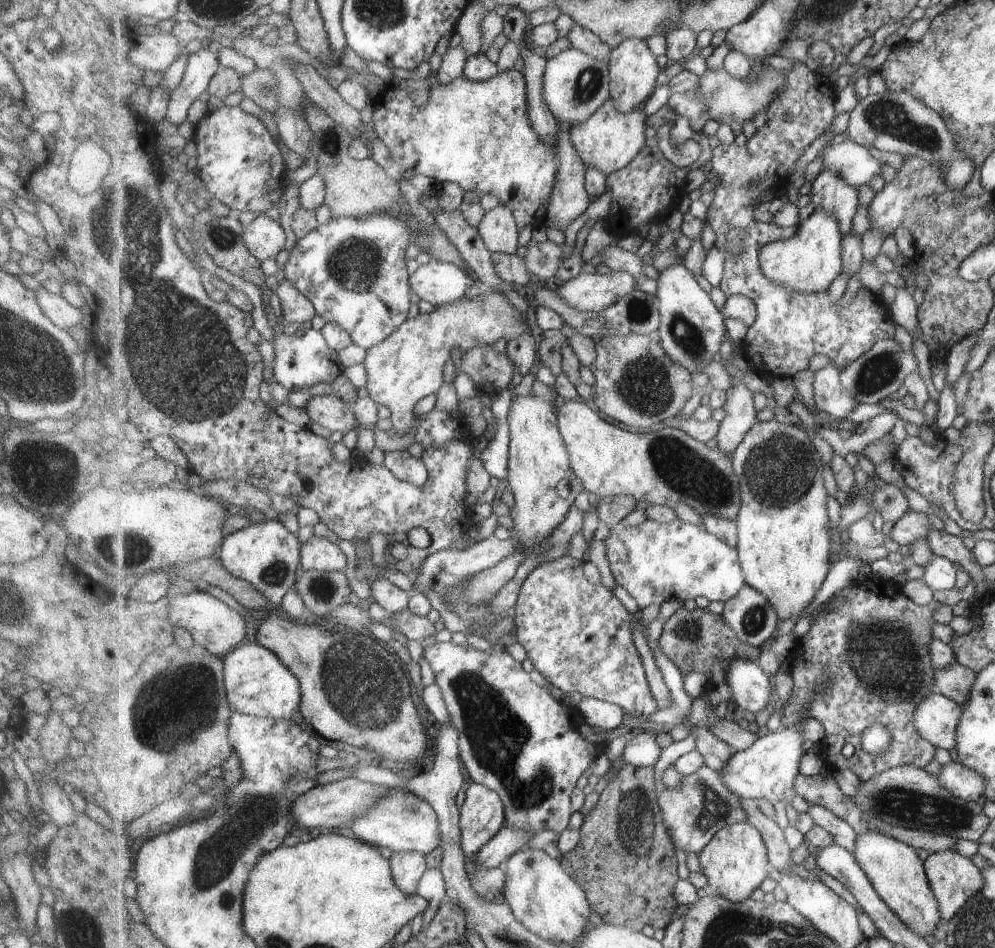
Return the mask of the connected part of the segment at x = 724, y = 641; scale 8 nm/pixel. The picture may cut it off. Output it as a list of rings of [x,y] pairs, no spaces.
[[[682,607],[671,614],[662,628],[659,645],[662,652],[679,668],[681,674],[701,672],[710,681],[713,676],[713,666],[717,662],[721,663],[726,672],[728,664],[731,664],[735,658],[749,658],[757,661],[761,657],[759,648],[747,646],[739,640],[735,629],[727,624],[722,614],[699,607],[694,610]]]

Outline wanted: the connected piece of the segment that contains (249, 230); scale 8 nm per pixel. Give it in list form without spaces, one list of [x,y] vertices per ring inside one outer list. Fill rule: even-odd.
[[[258,215],[245,230],[243,238],[247,248],[261,261],[267,258],[273,259],[285,248],[285,242],[287,242],[285,230],[281,228],[279,221],[267,215]]]

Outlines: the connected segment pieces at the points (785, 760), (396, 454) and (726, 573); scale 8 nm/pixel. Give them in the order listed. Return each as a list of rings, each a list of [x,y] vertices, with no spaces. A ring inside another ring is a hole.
[[[807,717],[803,718],[803,720],[799,720],[799,724],[791,724],[791,726],[787,726],[787,728],[780,727],[778,730],[770,731],[767,735],[757,740],[757,742],[754,742],[751,748],[735,752],[735,756],[733,756],[731,762],[729,762],[729,766],[725,766],[723,772],[719,772],[723,784],[725,784],[733,794],[742,799],[761,800],[762,798],[771,803],[774,808],[773,818],[783,830],[788,827],[788,820],[785,816],[785,814],[787,814],[787,808],[789,808],[789,804],[793,802],[793,798],[795,798],[796,795],[795,778],[797,778],[797,774],[800,774],[799,766],[801,766],[801,760],[808,751],[805,749],[805,743],[808,742],[807,738],[805,738],[803,732],[799,730],[805,720],[807,720]]]
[[[407,450],[383,452],[386,468],[390,468],[393,474],[401,480],[409,480],[411,484],[423,486],[427,482],[427,468],[425,468],[425,456],[412,456]]]
[[[679,518],[671,522],[645,521],[637,526],[629,526],[621,521],[610,527],[605,544],[615,580],[634,598],[640,609],[651,604],[663,604],[670,599],[685,601],[697,596],[704,596],[710,602],[725,603],[737,596],[746,585],[738,550],[703,527],[699,528]]]

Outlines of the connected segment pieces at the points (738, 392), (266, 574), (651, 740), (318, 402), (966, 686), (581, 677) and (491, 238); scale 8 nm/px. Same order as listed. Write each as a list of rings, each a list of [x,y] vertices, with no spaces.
[[[735,376],[735,388],[727,392],[727,404],[724,406],[725,417],[716,436],[716,444],[723,448],[723,452],[731,454],[743,442],[746,434],[757,424],[753,392],[748,390],[743,379]]]
[[[264,519],[260,524],[251,524],[245,530],[227,535],[219,560],[233,576],[247,580],[267,598],[271,598],[271,602],[280,604],[297,580],[297,568],[302,566],[302,548],[301,540],[287,530],[287,526],[281,524],[279,519]]]
[[[637,733],[630,736],[625,750],[623,750],[623,763],[638,767],[655,766],[663,754],[663,748],[657,742],[654,733]]]
[[[337,395],[312,396],[305,406],[310,420],[320,424],[331,432],[346,434],[359,426],[354,413],[354,406],[345,404]]]
[[[955,662],[947,668],[936,668],[934,693],[948,696],[965,706],[969,696],[971,696],[971,688],[977,680],[977,675],[977,672],[971,668],[965,668],[959,662]]]
[[[570,555],[555,562],[543,562],[529,574],[522,583],[522,589],[514,606],[517,622],[518,642],[524,647],[527,657],[551,684],[563,692],[579,692],[584,698],[596,698],[621,706],[633,716],[653,716],[659,712],[659,704],[651,692],[646,668],[635,644],[635,624],[633,614],[621,604],[621,600],[610,588],[594,585],[583,570],[584,562],[577,563]]]
[[[497,205],[486,212],[478,226],[479,232],[491,252],[516,254],[519,244],[519,226],[509,206]]]

